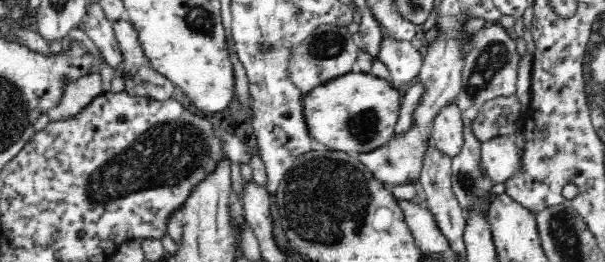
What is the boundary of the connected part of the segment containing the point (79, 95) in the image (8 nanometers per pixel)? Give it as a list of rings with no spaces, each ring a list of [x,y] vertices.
[[[87,75],[79,81],[69,81],[65,87],[65,95],[57,107],[47,112],[49,121],[71,121],[75,115],[79,115],[85,107],[91,105],[93,99],[97,99],[104,91],[101,88],[100,75]]]

